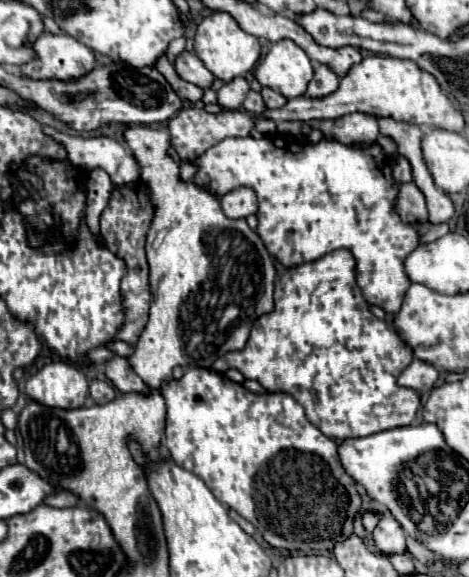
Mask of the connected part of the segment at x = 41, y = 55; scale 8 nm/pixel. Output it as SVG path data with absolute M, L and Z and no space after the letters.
M42 33L34 43L38 61L22 65L22 73L30 79L70 81L88 75L96 67L92 49L70 35Z

